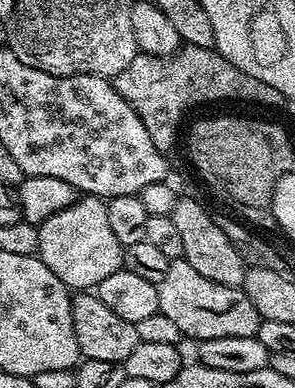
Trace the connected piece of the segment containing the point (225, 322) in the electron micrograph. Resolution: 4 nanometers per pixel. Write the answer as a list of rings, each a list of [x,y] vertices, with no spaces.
[[[184,259],[169,263],[163,281],[157,285],[157,294],[159,295],[159,311],[171,319],[186,338],[193,337],[194,342],[223,339],[227,335],[256,337],[263,325],[261,317],[255,311],[255,303],[247,299],[244,291],[236,285],[215,283],[199,275],[199,271],[195,271],[195,267],[191,267],[191,263],[187,263]]]

